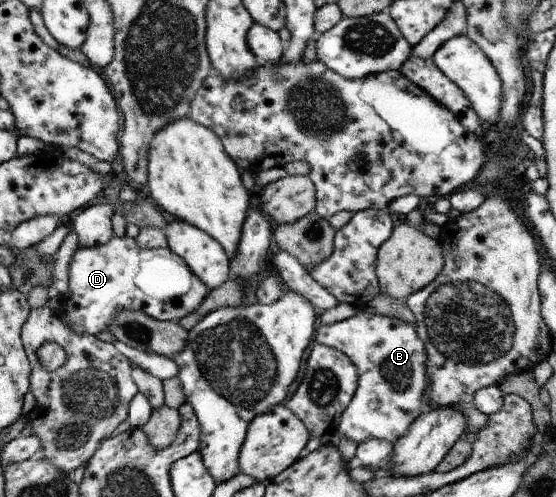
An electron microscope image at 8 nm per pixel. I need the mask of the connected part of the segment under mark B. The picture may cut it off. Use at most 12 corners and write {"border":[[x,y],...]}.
{"border":[[363,309],[320,326],[358,389],[340,436],[395,444],[426,404],[415,325]]}

